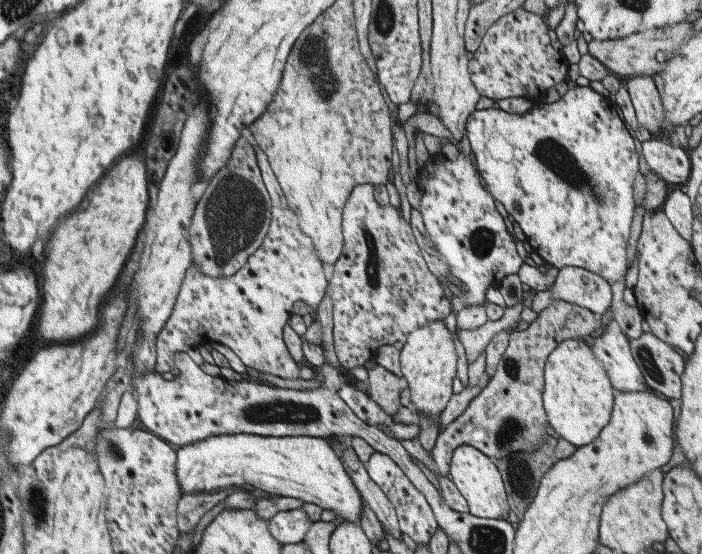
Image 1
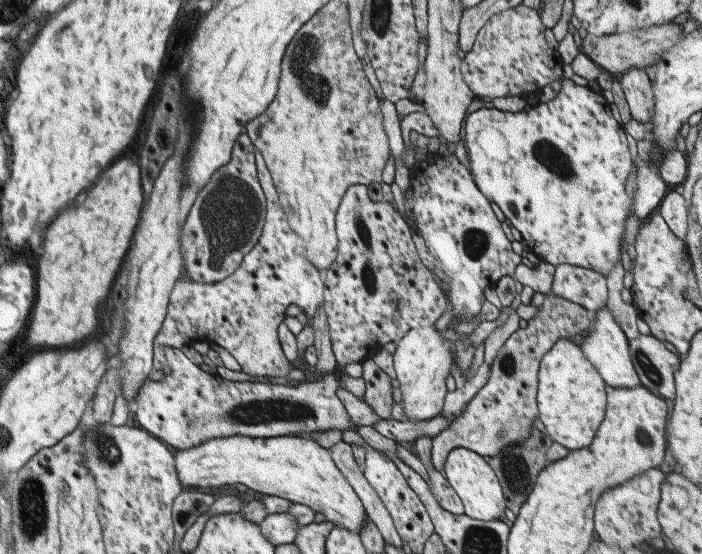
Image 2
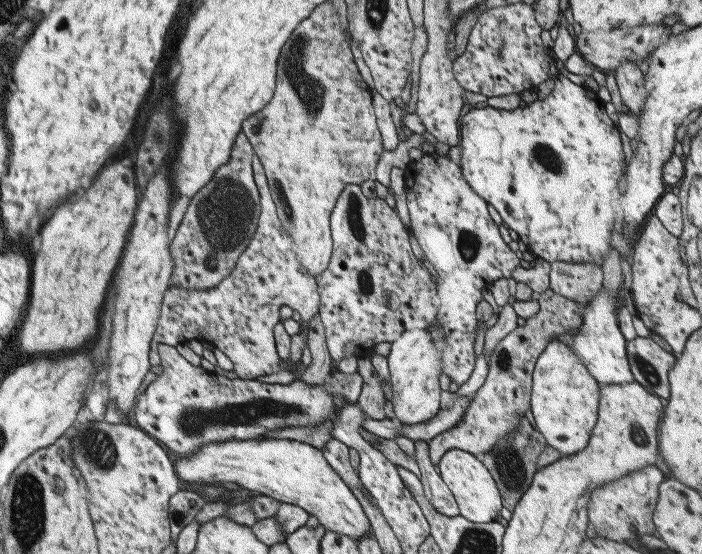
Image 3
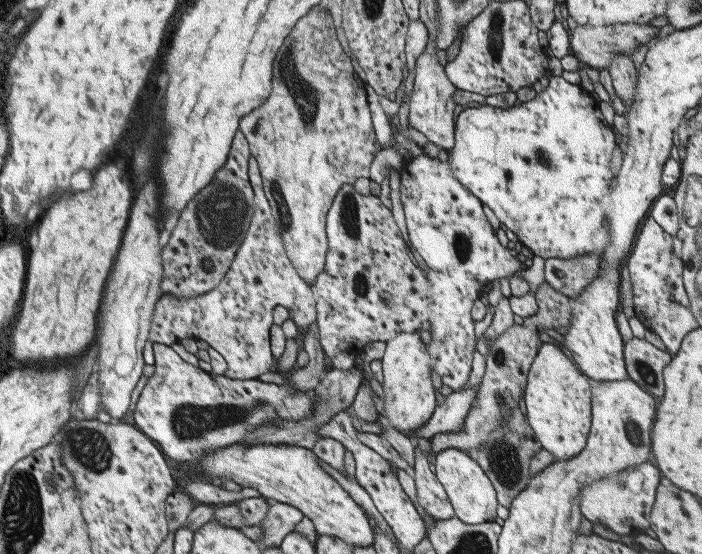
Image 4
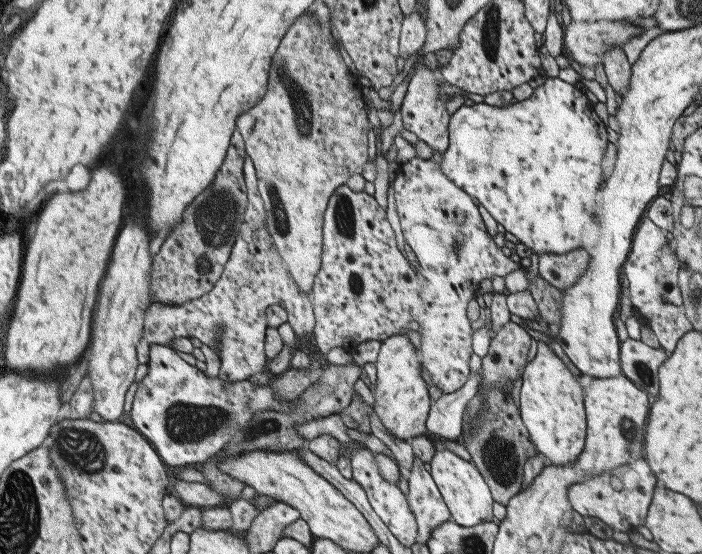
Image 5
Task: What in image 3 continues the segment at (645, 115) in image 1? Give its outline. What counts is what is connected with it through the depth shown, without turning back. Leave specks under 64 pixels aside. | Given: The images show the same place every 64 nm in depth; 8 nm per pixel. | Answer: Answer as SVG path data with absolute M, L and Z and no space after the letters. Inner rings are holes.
M625 60L619 64L619 68L613 68L611 72L615 76L615 84L621 96L621 104L625 110L633 116L643 108L643 102L647 98L647 92L643 90L643 74L635 66L635 62Z

